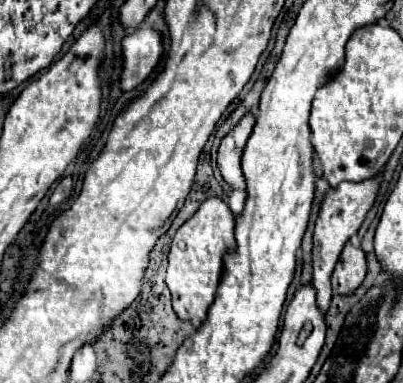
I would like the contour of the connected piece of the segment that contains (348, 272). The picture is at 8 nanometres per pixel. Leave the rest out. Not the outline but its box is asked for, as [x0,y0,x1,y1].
[331,243,367,295]

